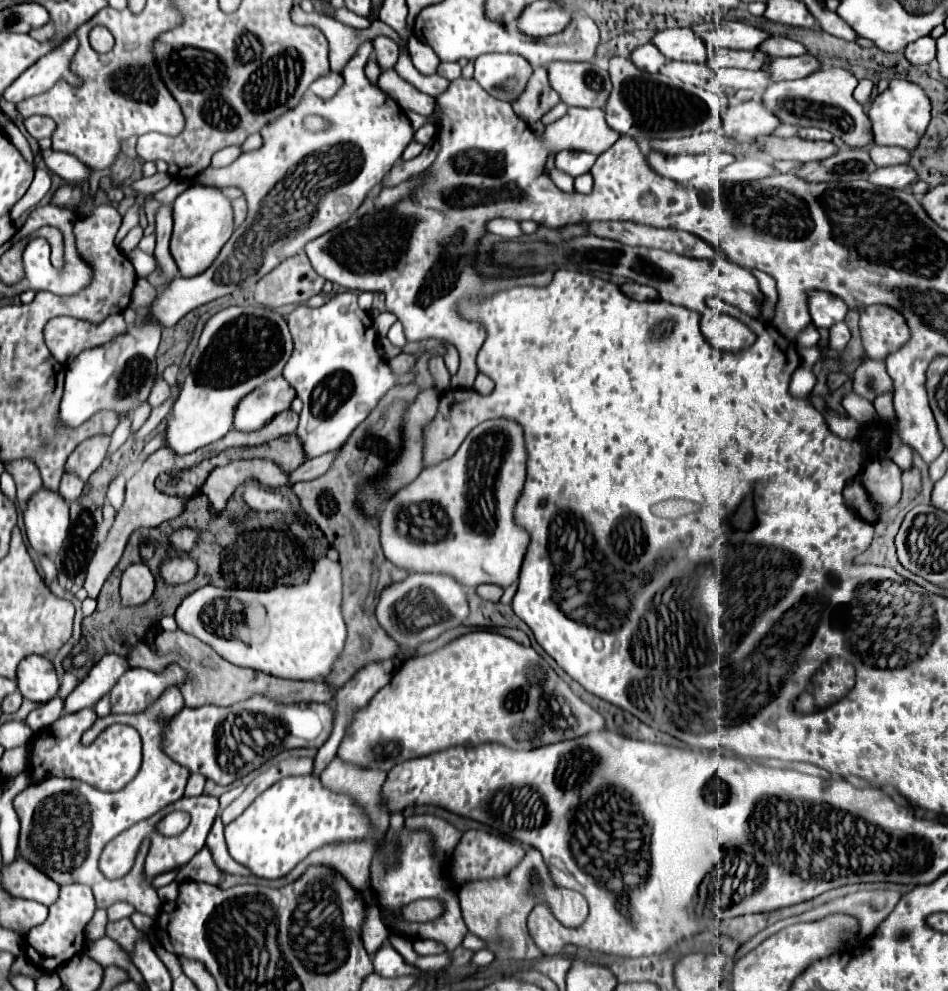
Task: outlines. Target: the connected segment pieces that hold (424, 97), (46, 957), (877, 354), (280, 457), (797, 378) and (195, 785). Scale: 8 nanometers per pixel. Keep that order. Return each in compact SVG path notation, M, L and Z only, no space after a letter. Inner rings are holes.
M384 70L380 74L378 88L386 90L386 94L390 94L406 112L418 112L422 116L430 116L434 112L434 98L410 86L396 74L396 70Z
M70 884L60 888L58 900L50 906L50 916L44 924L32 928L28 936L24 938L24 950L30 962L38 966L42 972L54 972L64 962L68 962L74 954L80 954L84 948L84 928L90 922L92 914L96 910L92 890L88 886Z
M878 304L860 312L860 336L866 356L884 360L910 338L910 330L896 310Z
M296 434L282 436L282 438L276 438L276 440L266 442L262 446L254 446L254 448L230 448L230 450L224 450L222 454L218 454L210 460L204 460L202 462L202 484L214 468L226 466L228 462L234 462L234 460L262 458L262 460L276 462L284 472L296 470L296 466L300 466L306 460L306 456L304 456L302 444L294 436Z
M799 366L798 370L794 372L792 376L792 382L790 382L790 392L794 396L800 396L800 398L806 398L812 388L814 388L814 382L816 382L816 376L812 372L812 368L804 368L804 366Z
M192 774L188 778L188 784L186 784L186 796L198 796L202 794L202 786L204 786L204 776L202 774Z

